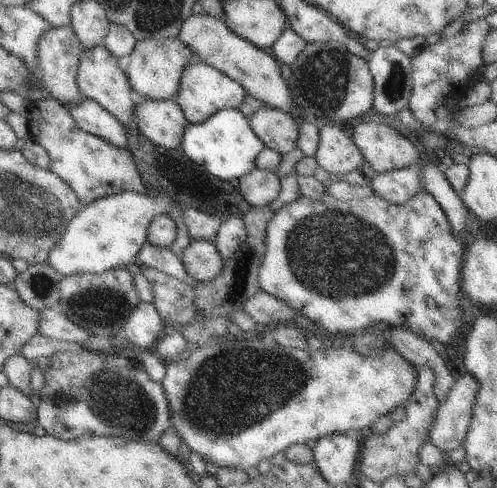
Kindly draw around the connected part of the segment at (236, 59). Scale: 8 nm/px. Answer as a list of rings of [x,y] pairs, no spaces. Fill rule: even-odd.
[[[191,13],[187,19],[184,19],[176,37],[191,50],[193,61],[218,69],[225,77],[239,82],[247,94],[260,99],[266,105],[285,110],[290,114],[296,110],[290,87],[281,76],[281,64],[278,60],[269,50],[258,48],[254,43],[238,36],[223,20],[208,14]]]

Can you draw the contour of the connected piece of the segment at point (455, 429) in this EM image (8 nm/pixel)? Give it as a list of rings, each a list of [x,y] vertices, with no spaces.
[[[466,372],[462,378],[454,381],[446,400],[439,404],[428,440],[442,452],[452,452],[463,444],[480,387],[480,381]]]

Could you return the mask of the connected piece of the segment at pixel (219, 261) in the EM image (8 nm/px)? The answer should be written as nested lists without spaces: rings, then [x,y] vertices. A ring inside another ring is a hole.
[[[192,239],[185,248],[181,259],[189,274],[189,280],[200,282],[216,278],[225,261],[218,252],[214,241],[206,239]]]

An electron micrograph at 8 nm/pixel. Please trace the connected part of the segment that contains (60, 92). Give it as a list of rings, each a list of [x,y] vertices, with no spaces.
[[[70,25],[50,27],[50,30],[44,31],[39,38],[37,59],[41,79],[53,98],[64,106],[66,103],[74,104],[83,99],[77,85],[77,68],[82,53],[83,46]]]

